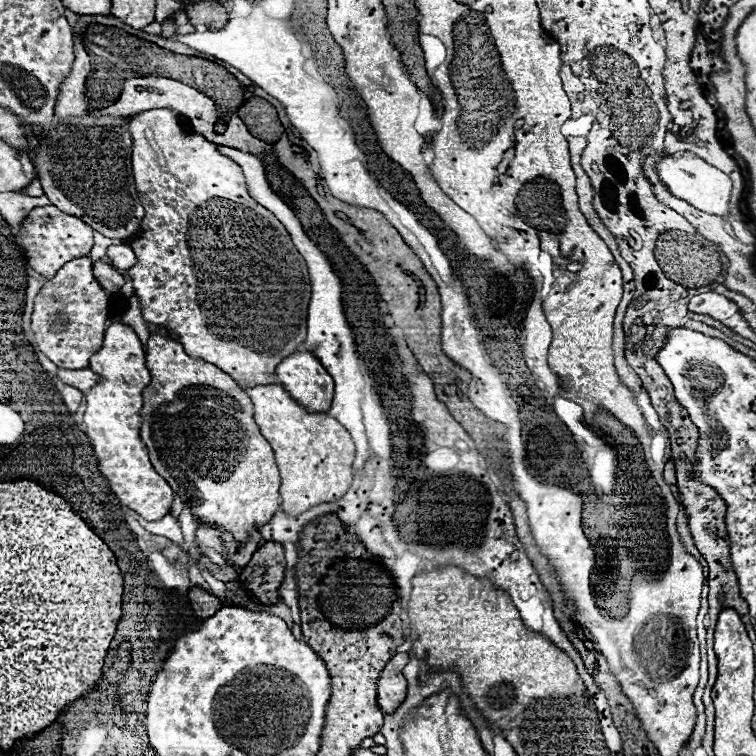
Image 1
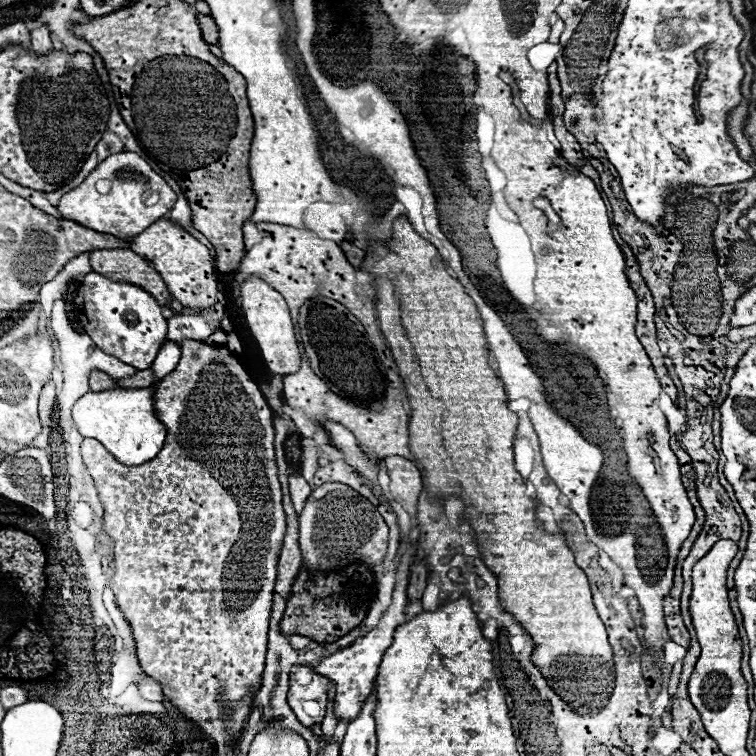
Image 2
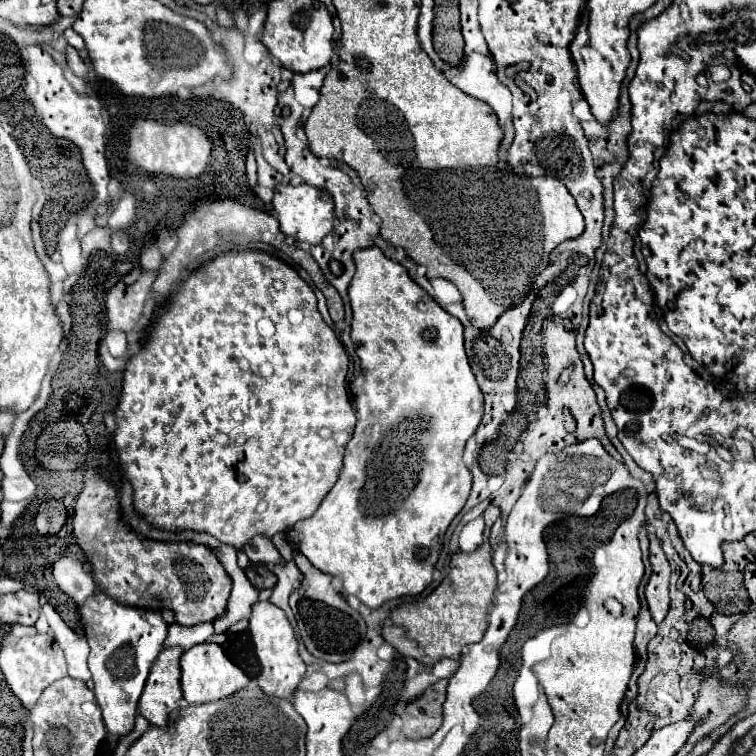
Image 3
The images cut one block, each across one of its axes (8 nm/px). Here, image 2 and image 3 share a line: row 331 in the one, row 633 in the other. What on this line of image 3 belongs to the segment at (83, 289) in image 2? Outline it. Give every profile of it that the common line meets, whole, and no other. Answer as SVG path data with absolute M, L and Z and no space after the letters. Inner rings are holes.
M98 590L86 604L80 606L80 622L90 644L88 666L94 680L94 694L102 708L102 718L108 732L116 738L134 728L138 698L148 678L150 666L164 648L168 624L162 622L158 610L126 608L118 600L110 600L106 592Z

